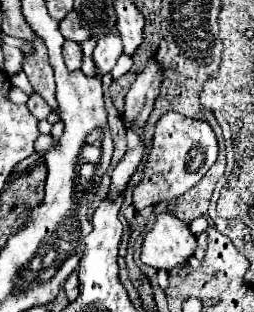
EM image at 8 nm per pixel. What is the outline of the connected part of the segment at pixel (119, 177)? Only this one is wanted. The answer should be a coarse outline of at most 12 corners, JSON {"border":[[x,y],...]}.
{"border":[[141,142],[115,166],[111,194],[125,188],[141,164],[145,146]]}

